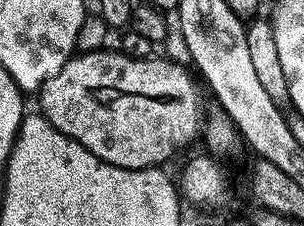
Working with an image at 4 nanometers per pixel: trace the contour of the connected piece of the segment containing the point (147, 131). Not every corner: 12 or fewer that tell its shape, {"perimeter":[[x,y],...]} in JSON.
{"perimeter":[[79,54],[37,99],[126,170],[204,133],[205,90],[162,56]]}

